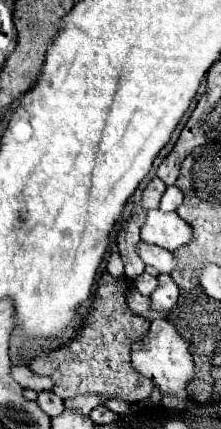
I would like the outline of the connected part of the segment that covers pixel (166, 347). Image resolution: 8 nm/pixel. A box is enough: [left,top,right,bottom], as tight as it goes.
[131,320,193,398]

